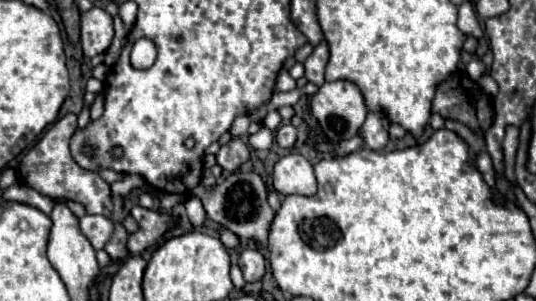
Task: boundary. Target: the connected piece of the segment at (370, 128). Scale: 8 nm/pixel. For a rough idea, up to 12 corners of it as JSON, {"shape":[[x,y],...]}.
{"shape":[[368,113],[360,137],[380,151],[388,143],[384,113]]}

